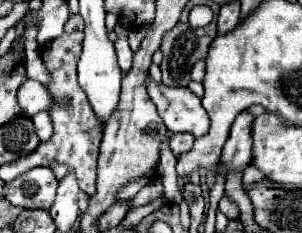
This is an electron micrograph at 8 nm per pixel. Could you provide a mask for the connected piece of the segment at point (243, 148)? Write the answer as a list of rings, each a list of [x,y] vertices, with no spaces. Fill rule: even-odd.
[[[242,111],[236,117],[230,129],[230,137],[222,149],[222,159],[218,167],[226,167],[226,171],[232,171],[232,169],[242,169],[250,161],[252,157],[252,135],[250,135],[252,121],[254,121],[254,115],[250,115],[248,111]]]

